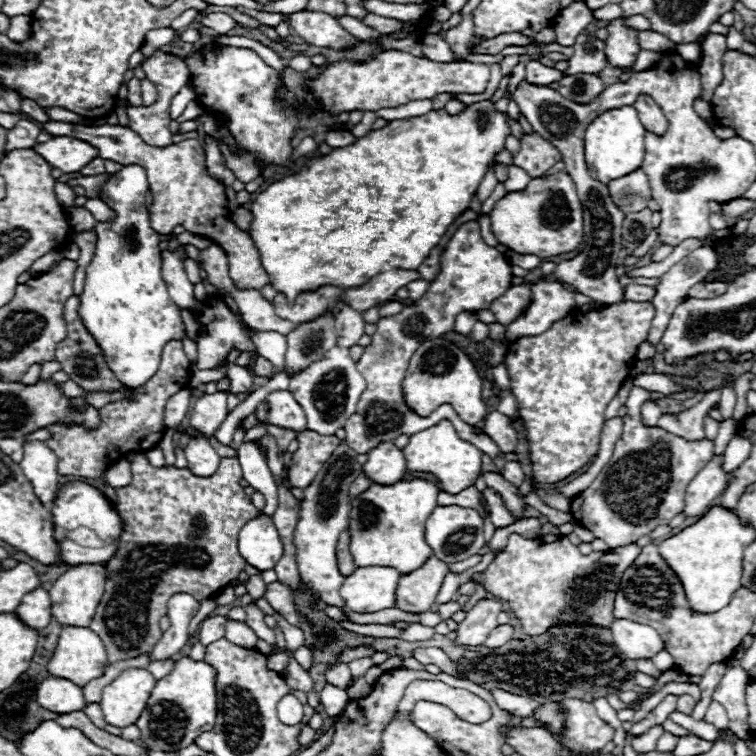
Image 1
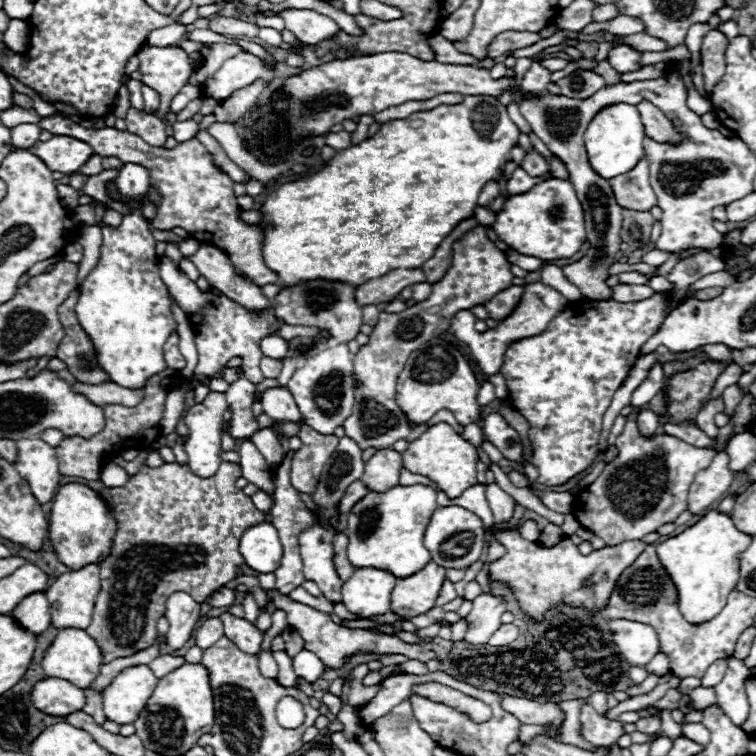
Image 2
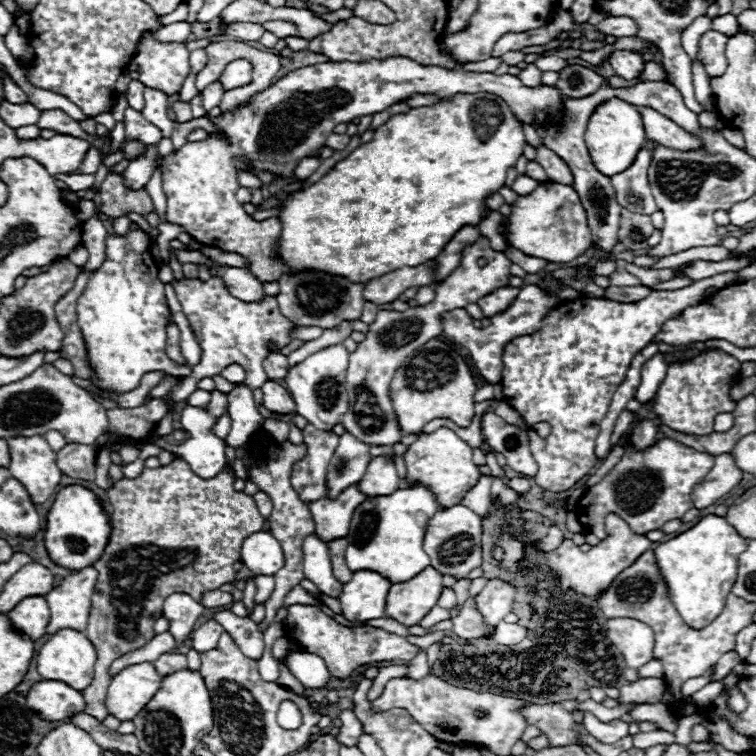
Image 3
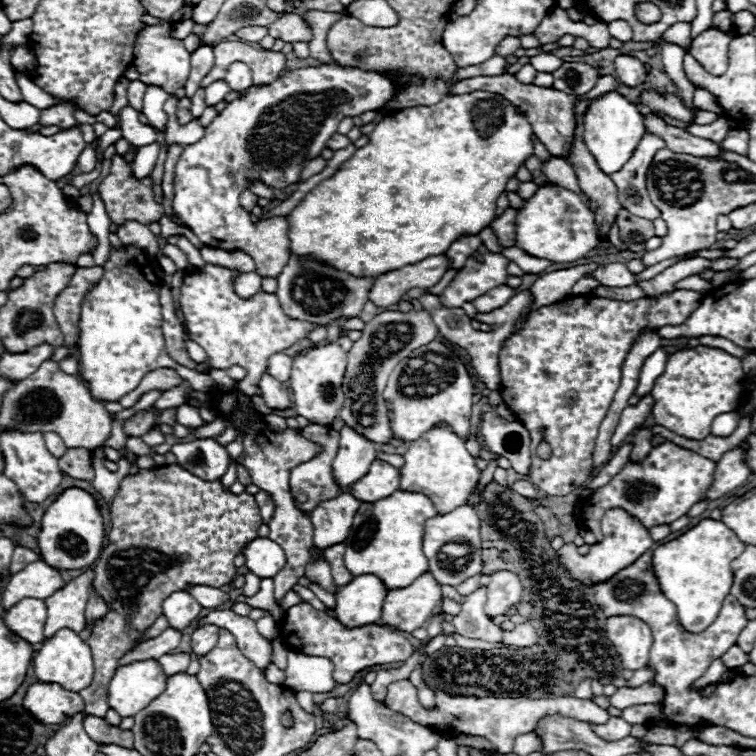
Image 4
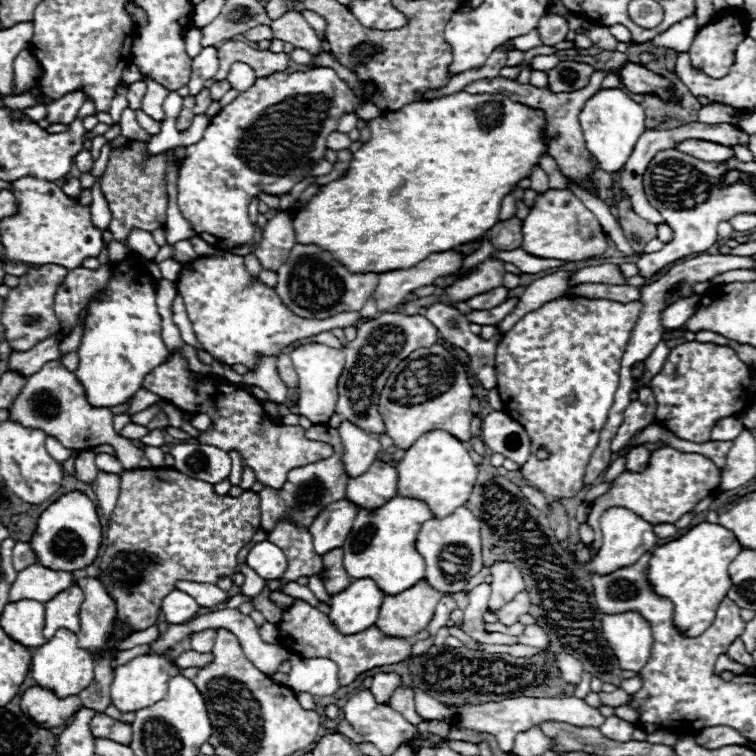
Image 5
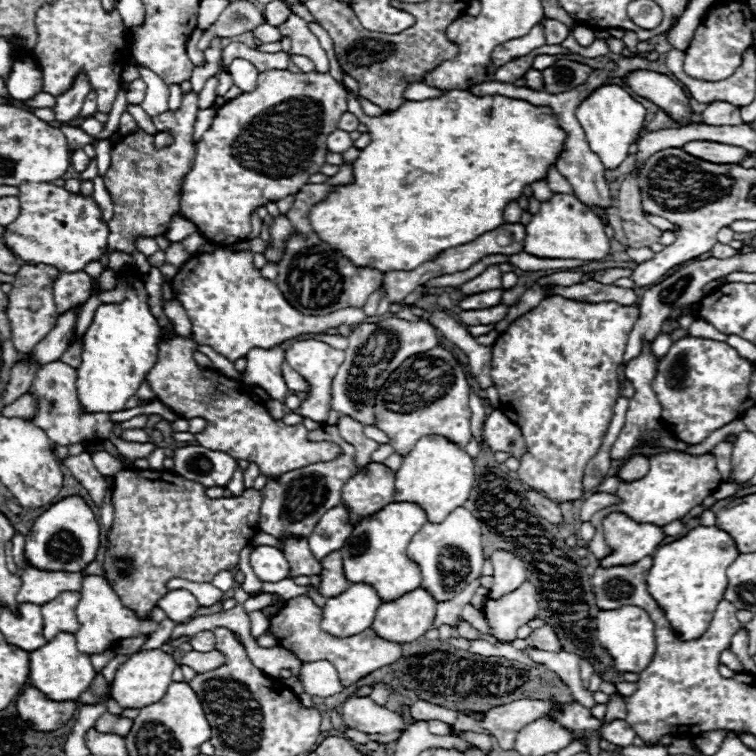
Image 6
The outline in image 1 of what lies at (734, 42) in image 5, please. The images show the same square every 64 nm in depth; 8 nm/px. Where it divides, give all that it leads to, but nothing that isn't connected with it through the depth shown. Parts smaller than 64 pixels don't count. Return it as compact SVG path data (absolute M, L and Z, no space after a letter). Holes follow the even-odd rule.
M708 32L700 46L702 46L702 62L698 64L702 80L700 98L704 102L710 102L716 86L722 82L722 56L726 52L726 36Z

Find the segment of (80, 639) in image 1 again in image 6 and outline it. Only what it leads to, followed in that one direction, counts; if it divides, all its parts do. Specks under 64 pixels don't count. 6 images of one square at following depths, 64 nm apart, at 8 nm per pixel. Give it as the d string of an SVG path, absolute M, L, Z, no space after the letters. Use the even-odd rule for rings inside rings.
M70 632L56 634L56 638L46 642L42 650L34 650L34 654L30 654L30 684L56 702L78 700L78 696L90 688L94 676L96 672L92 668L90 656L76 648L76 636Z

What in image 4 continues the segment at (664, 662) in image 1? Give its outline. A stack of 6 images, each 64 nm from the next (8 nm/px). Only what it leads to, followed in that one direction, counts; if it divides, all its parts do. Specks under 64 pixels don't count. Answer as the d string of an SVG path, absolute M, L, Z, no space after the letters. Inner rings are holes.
M644 666L644 668L640 668L640 670L634 672L634 676L628 680L628 686L640 686L640 684L652 680L652 678L654 678L654 668Z

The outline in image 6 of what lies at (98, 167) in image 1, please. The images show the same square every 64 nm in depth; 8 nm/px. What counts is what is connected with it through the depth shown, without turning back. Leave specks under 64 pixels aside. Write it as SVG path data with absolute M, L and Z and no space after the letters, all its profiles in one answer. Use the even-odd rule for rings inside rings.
M74 150L72 152L72 166L74 166L76 172L84 172L88 168L88 164L90 164L90 158L86 156L84 150Z

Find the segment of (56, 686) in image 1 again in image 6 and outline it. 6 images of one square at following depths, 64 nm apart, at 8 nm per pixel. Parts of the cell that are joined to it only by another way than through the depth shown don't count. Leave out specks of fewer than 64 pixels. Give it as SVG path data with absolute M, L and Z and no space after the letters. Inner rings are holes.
M26 688L18 702L16 702L18 714L22 720L26 720L34 730L40 732L52 732L64 726L76 712L76 702L54 702L48 700L40 690Z

